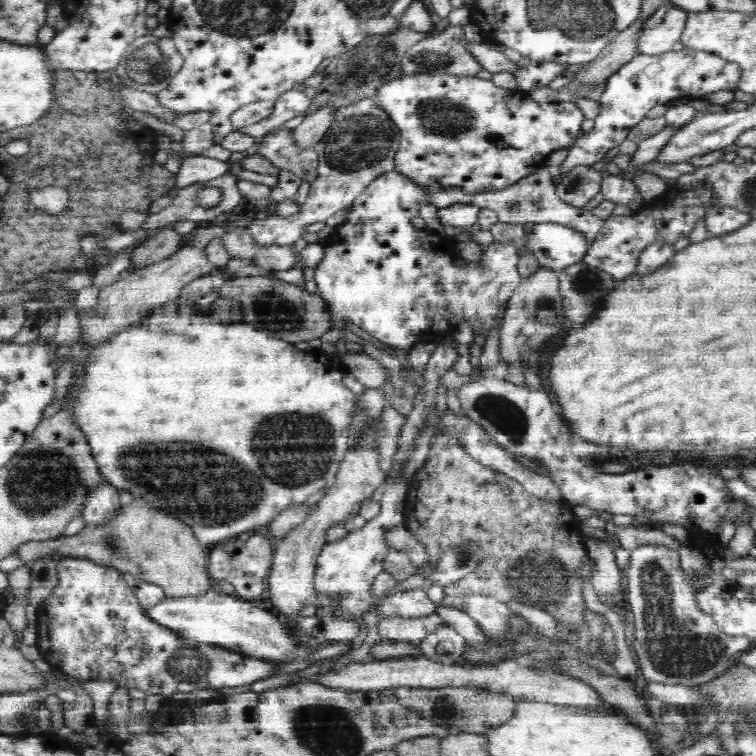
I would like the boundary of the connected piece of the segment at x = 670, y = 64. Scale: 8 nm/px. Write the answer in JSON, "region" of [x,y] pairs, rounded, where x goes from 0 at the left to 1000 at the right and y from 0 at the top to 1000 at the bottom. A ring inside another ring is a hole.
{"region":[[[898,62],[894,66],[872,71],[868,74],[839,73],[833,82],[824,85],[802,108],[795,126],[795,144],[792,152],[787,156],[787,164],[782,173],[772,176],[770,181],[762,185],[757,196],[753,196],[747,213],[742,217],[742,226],[751,228],[762,218],[787,218],[794,214],[802,201],[808,196],[817,193],[825,184],[827,176],[837,167],[841,167],[848,159],[853,157],[858,146],[870,138],[880,138],[892,130],[899,130],[907,124],[925,130],[938,122],[967,120],[971,122],[981,94],[976,86],[958,79],[952,73],[940,69],[931,69],[922,63]]]}

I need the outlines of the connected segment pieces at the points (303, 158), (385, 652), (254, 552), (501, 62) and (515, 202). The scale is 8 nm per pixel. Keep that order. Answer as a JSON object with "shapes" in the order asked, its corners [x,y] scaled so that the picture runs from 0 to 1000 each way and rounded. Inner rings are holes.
{"shapes":[[[[372,172],[349,180],[341,201],[368,222],[392,230],[398,241],[407,241],[411,246],[419,237],[421,202],[415,197],[394,197],[386,173]]],[[[511,847],[497,849],[484,865],[485,876],[534,876],[537,872],[567,872],[558,862],[557,848]]],[[[337,705],[327,716],[315,716],[294,720],[292,725],[280,725],[276,730],[276,761],[287,770],[296,767],[307,772],[308,788],[324,795],[336,795],[351,788],[353,778],[354,754],[357,754],[361,729],[358,714],[347,705]]],[[[612,48],[606,49],[614,65],[627,75],[635,86],[636,94],[648,95],[680,95],[680,83],[669,77],[664,67],[656,66],[656,61],[643,57],[620,56]]],[[[717,220],[708,229],[688,237],[675,247],[659,253],[642,254],[615,254],[606,249],[578,250],[566,255],[566,271],[575,272],[578,276],[595,275],[606,270],[630,272],[634,278],[646,275],[656,280],[660,295],[688,296],[689,299],[706,298],[716,295],[739,295],[747,302],[754,302],[765,307],[775,324],[779,325],[788,317],[798,299],[798,291],[782,284],[770,274],[759,274],[738,262],[734,255],[733,239],[725,230],[724,220]]]]}

